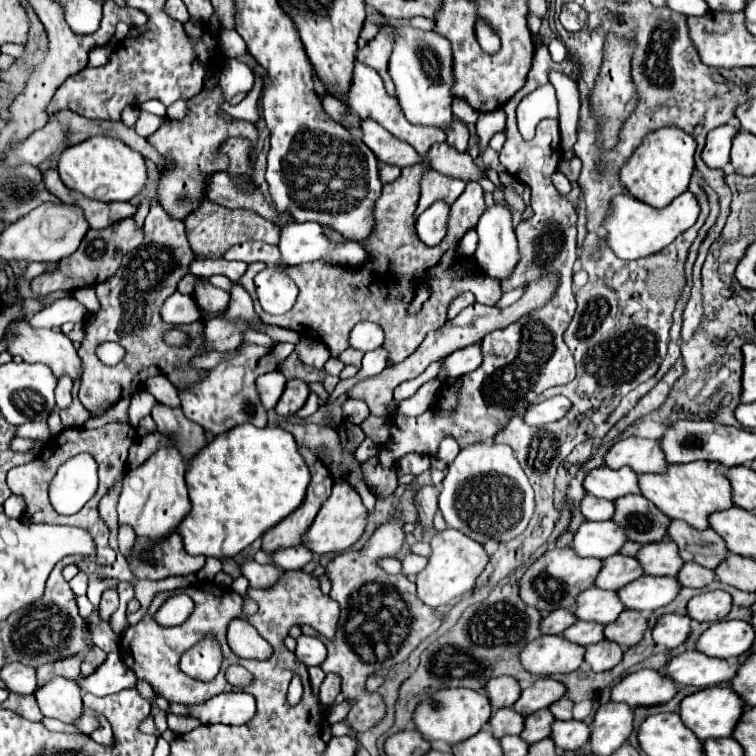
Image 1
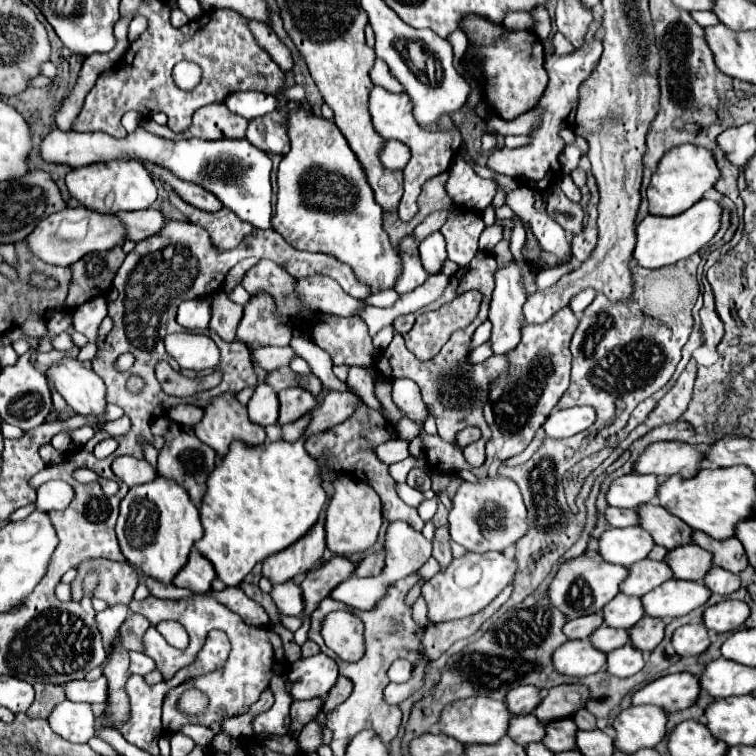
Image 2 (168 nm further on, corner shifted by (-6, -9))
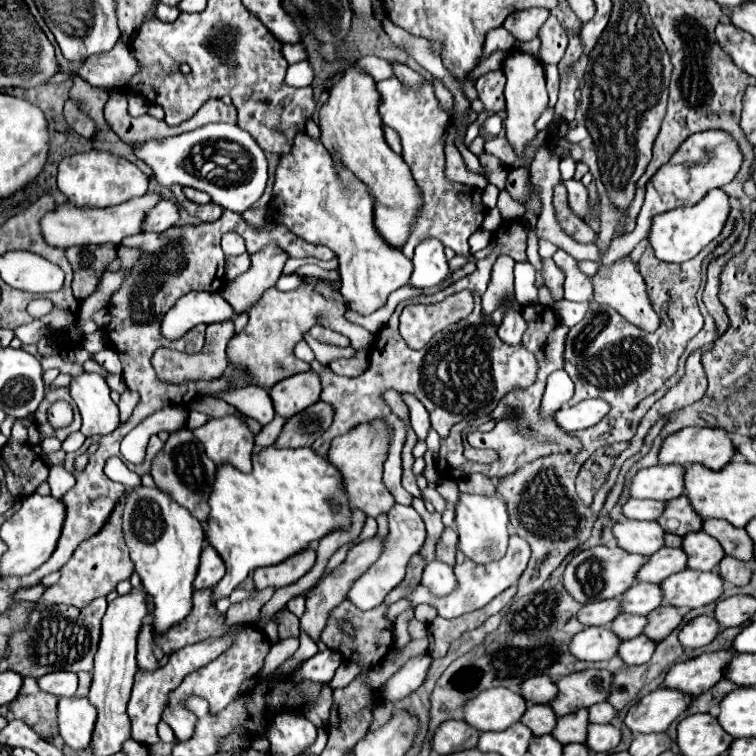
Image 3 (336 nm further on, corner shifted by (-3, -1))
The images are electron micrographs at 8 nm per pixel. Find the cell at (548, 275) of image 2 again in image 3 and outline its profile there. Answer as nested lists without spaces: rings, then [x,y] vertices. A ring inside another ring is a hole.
[[[702,131],[696,135],[690,135],[680,147],[678,151],[672,155],[672,159],[660,167],[660,171],[648,181],[646,185],[646,201],[642,205],[642,211],[638,215],[638,223],[636,229],[628,235],[628,237],[619,237],[614,239],[608,250],[601,253],[600,265],[610,265],[618,259],[622,259],[622,255],[630,255],[632,249],[648,237],[650,227],[652,227],[652,217],[678,209],[678,207],[688,207],[688,205],[696,205],[700,203],[700,199],[704,199],[704,195],[712,189],[724,187],[728,185],[740,171],[744,161],[744,155],[736,143],[736,139],[732,139],[732,135],[728,131]]]

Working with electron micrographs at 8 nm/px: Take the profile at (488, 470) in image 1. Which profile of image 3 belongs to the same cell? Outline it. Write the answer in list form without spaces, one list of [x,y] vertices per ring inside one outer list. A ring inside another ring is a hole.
[[[462,493],[460,501],[456,505],[456,527],[458,527],[458,537],[460,537],[460,551],[472,559],[474,563],[492,563],[504,557],[508,549],[508,511],[504,499],[498,497],[484,497],[484,495],[468,495]]]

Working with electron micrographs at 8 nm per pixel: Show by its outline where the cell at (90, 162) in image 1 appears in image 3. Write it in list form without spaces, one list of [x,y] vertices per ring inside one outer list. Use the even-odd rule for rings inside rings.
[[[102,151],[78,153],[66,157],[58,165],[58,189],[76,207],[112,207],[132,197],[142,197],[148,189],[148,177],[128,159]]]

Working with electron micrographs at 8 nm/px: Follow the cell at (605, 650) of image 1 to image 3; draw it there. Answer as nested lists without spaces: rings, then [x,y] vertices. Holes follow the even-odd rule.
[[[638,635],[634,639],[622,641],[618,655],[626,665],[642,665],[642,663],[648,663],[654,649],[656,649],[654,641],[650,641],[646,635]]]

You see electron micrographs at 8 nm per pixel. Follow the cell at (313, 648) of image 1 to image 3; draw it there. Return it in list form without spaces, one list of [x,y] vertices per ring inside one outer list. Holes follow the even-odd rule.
[[[332,649],[320,651],[320,653],[316,653],[314,657],[310,657],[310,659],[306,659],[302,663],[302,667],[296,673],[296,679],[330,683],[342,661],[344,661],[342,655],[336,653],[336,651],[332,651]]]

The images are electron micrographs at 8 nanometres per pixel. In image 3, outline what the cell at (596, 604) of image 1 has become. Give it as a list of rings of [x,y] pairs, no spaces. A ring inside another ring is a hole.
[[[636,583],[620,597],[620,601],[624,603],[624,613],[634,615],[648,615],[662,605],[662,599],[664,591],[658,583]]]

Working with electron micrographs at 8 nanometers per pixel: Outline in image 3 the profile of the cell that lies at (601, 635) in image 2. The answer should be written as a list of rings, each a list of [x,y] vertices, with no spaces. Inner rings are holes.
[[[622,613],[612,621],[612,631],[620,637],[620,639],[634,639],[638,635],[642,635],[644,627],[646,627],[648,619],[642,615],[630,615],[630,613]]]

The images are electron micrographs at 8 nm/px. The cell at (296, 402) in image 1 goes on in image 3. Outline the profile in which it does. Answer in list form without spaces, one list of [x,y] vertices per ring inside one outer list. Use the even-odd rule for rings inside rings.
[[[316,371],[296,373],[280,383],[276,383],[270,389],[270,397],[274,403],[274,409],[280,417],[290,419],[292,415],[304,411],[312,403],[320,399],[320,377]]]

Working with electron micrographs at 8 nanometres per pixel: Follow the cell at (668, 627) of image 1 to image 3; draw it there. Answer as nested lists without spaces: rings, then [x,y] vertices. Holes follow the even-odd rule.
[[[702,615],[702,617],[696,617],[690,623],[686,623],[678,637],[680,637],[680,643],[684,647],[698,649],[698,647],[704,647],[704,645],[712,643],[718,633],[720,633],[718,621],[714,617]]]

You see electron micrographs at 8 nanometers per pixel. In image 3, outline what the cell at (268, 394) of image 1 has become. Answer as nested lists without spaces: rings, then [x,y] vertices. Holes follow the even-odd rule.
[[[242,387],[242,389],[230,389],[230,391],[220,391],[218,393],[220,399],[228,401],[230,405],[234,405],[240,413],[244,413],[246,417],[256,419],[258,423],[266,425],[274,419],[274,407],[272,407],[272,399],[268,395],[266,389],[262,387]]]

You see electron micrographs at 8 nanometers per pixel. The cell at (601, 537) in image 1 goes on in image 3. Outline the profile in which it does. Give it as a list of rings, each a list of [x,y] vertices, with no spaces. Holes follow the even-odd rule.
[[[622,519],[614,525],[614,537],[628,553],[652,555],[664,547],[664,529],[656,521]]]

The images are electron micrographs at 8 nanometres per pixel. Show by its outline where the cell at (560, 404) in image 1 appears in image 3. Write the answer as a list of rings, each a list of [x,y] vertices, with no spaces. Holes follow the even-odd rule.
[[[588,399],[574,407],[562,407],[556,413],[556,421],[566,431],[580,431],[600,423],[610,411],[610,405],[604,399]]]

